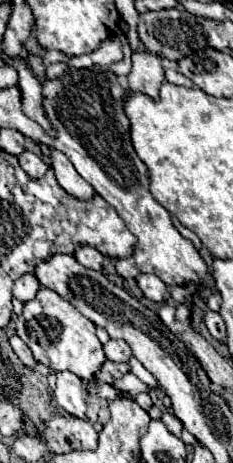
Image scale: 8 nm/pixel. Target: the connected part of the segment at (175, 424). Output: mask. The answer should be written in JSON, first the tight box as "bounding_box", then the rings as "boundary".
{"bounding_box":[161,411,183,437],"boundary":[[[165,411],[163,413],[163,417],[161,417],[161,421],[165,423],[165,427],[175,435],[175,437],[181,437],[181,431],[183,431],[183,423],[173,415],[173,413],[169,413],[169,411]]]}

